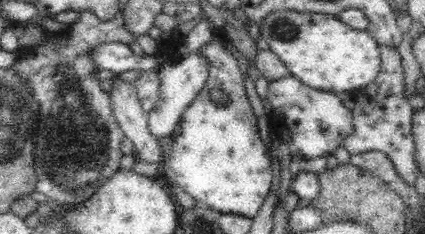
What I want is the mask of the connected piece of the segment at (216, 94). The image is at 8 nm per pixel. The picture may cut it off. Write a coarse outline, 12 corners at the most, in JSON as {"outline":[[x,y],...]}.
{"outline":[[217,34],[209,76],[161,177],[253,218],[277,169],[238,60]]}

